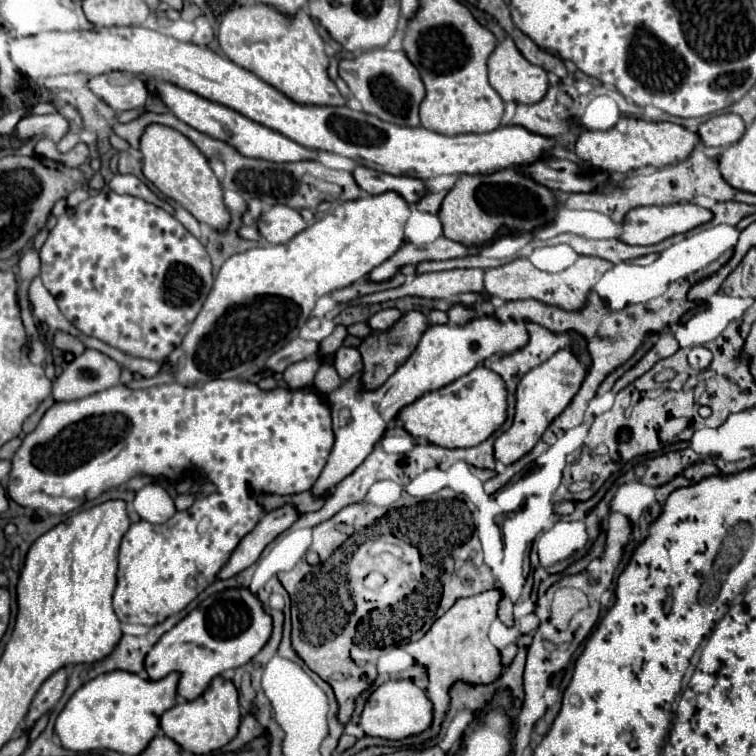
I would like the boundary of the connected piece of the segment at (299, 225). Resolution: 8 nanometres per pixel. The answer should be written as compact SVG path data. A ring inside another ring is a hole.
M277 204L259 218L257 228L267 242L285 244L293 236L297 236L301 230L305 230L307 224L297 210L283 206L283 204Z

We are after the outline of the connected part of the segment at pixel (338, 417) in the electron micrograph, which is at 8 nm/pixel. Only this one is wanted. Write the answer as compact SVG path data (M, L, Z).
M477 316L475 320L471 320L471 322L465 324L465 326L453 326L453 324L429 326L429 328L425 330L425 334L421 336L421 340L419 340L415 352L409 356L409 360L407 360L393 376L389 376L389 380L387 380L383 386L379 386L379 388L375 388L375 390L365 390L365 388L363 388L361 374L355 374L355 376L351 376L349 380L345 380L335 392L331 392L331 394L327 396L329 406L331 406L331 412L333 412L335 446L333 446L333 450L331 450L331 456L329 456L329 460L327 460L327 464L325 464L325 468L323 468L323 472L321 472L321 476L319 476L317 482L313 484L311 494L313 494L315 498L327 498L327 496L331 496L331 492L335 490L335 486L337 486L343 478L347 478L349 474L353 474L353 470L373 452L373 448L379 444L379 440L383 438L383 434L385 434L385 430L389 428L389 424L395 422L395 418L399 416L399 412L401 412L405 406L413 404L415 400L419 400L421 396L425 396L425 394L429 394L429 392L433 392L433 390L439 390L439 388L443 388L443 386L455 382L457 378L465 376L465 374L469 374L479 362L487 360L493 352L501 352L501 350L513 352L513 350L521 348L521 344L525 344L525 340L527 340L527 336L525 336L525 326L523 326L523 324L517 324L517 322L511 322L511 320L509 320L509 322L497 324L497 320L495 320L493 316L491 316L491 318L487 318L487 316Z

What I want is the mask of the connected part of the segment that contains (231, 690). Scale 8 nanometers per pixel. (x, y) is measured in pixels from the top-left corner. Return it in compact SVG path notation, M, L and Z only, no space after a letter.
M217 676L211 686L199 696L197 700L175 704L171 710L167 710L161 716L161 728L163 732L175 740L185 752L191 754L211 754L213 750L223 748L229 744L237 732L239 732L239 692L231 680L225 680Z

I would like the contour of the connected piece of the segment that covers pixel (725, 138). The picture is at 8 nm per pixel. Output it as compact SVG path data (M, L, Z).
M719 114L699 126L701 142L707 146L731 146L745 132L745 122L737 114Z

